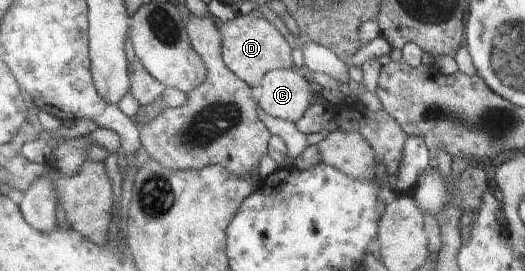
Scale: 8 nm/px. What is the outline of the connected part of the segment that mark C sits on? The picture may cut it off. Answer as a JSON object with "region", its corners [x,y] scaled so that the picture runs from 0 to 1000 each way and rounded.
{"region":[[[552,251],[518,258],[505,277],[505,288],[499,292],[499,343],[491,376],[493,395],[512,428],[562,450],[583,424],[587,395],[602,365],[604,354],[594,339],[590,306],[571,269]]]}

